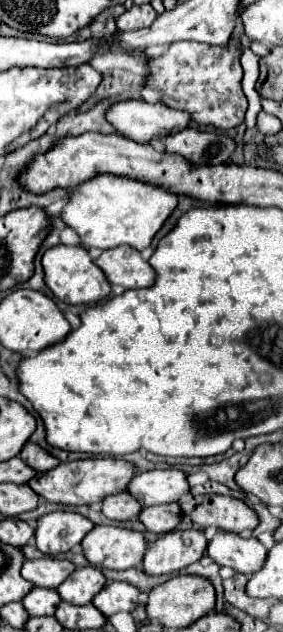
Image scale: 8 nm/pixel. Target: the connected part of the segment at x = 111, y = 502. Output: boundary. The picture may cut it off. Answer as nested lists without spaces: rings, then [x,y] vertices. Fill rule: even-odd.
[[[121,491],[121,493],[109,495],[103,499],[103,515],[107,515],[109,519],[127,521],[133,517],[139,517],[141,509],[143,507],[139,505],[139,501],[129,491]]]

